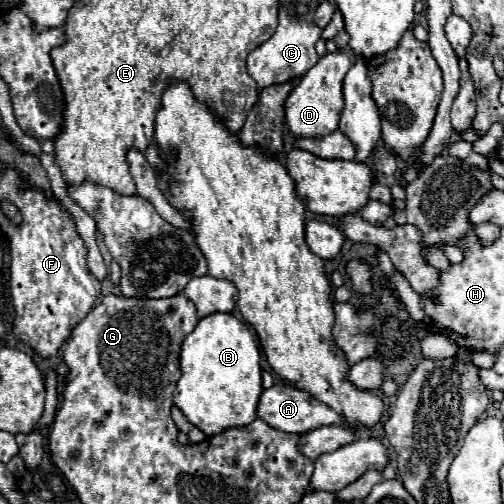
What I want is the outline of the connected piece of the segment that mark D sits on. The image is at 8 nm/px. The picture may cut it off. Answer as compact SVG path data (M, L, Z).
M333 52L319 58L319 62L305 72L299 86L285 100L285 120L289 132L295 138L315 138L331 134L339 128L339 116L343 110L343 76L351 68L351 60L345 52Z

